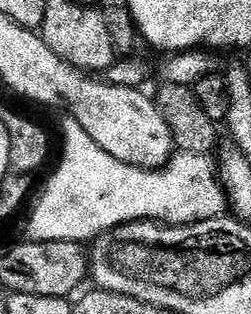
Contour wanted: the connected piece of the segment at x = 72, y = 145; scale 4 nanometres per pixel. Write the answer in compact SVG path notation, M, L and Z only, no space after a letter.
M69 116L63 120L63 158L55 169L55 174L47 181L35 210L31 213L31 222L27 229L33 241L78 241L90 242L102 233L116 229L119 225L128 225L131 221L157 221L164 225L192 225L194 221L208 221L214 217L222 217L228 212L227 192L219 179L216 162L206 153L176 152L167 164L158 169L142 169L129 163L121 163L121 159L113 159L109 151L97 147L93 139Z

